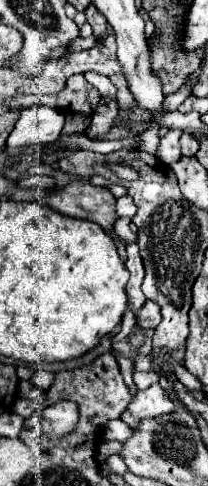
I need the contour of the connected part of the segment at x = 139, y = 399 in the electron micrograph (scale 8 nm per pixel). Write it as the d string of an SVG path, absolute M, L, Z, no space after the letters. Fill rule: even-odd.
M150 385L144 391L138 391L126 411L120 415L122 421L126 421L130 427L138 427L142 419L152 419L160 415L168 415L176 411L176 405L166 397L162 387Z

